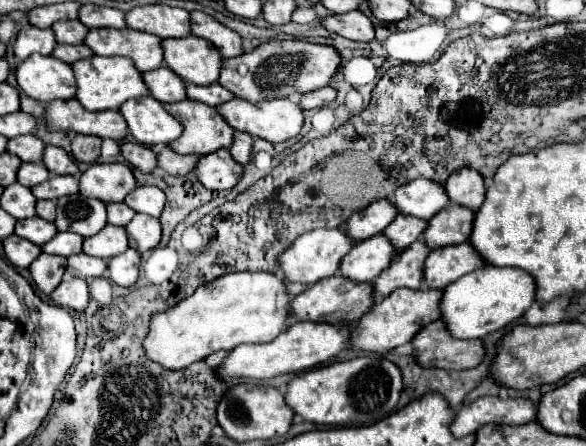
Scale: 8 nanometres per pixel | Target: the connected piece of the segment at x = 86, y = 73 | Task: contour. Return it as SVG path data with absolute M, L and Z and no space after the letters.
M90 56L72 64L74 78L76 78L76 100L90 112L100 110L116 110L122 102L130 98L142 98L148 94L146 84L142 82L140 72L128 58L122 56Z

